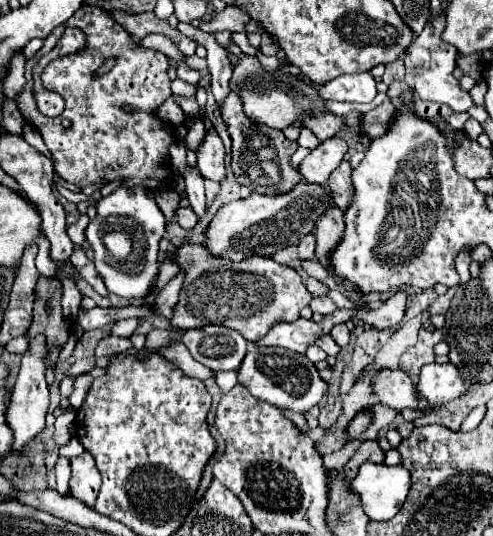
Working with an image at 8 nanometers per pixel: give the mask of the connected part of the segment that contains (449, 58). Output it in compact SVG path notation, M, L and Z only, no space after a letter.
M444 16L432 18L424 26L422 34L418 38L414 38L412 44L408 46L408 58L404 58L406 72L410 72L414 76L414 92L418 94L420 100L442 102L442 104L448 104L454 112L466 112L470 106L474 106L474 102L472 102L470 92L460 88L460 80L456 80L452 76L452 72L456 68L458 50L442 40L444 28L446 28L446 18Z

